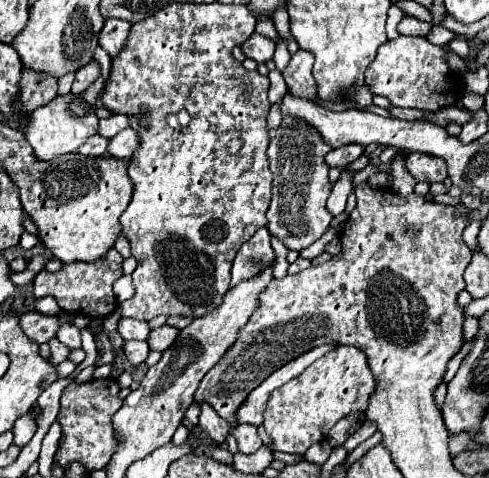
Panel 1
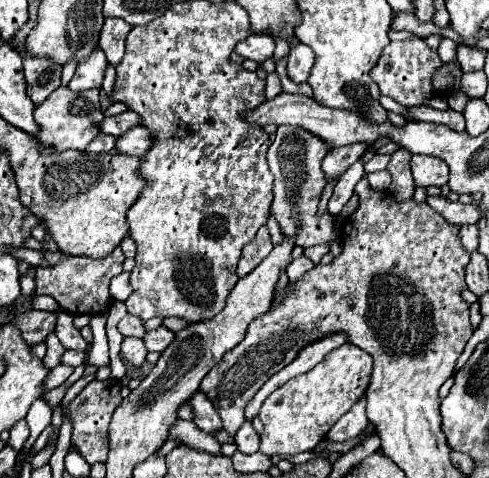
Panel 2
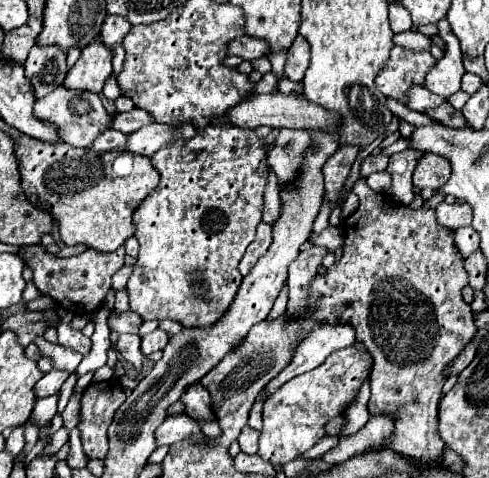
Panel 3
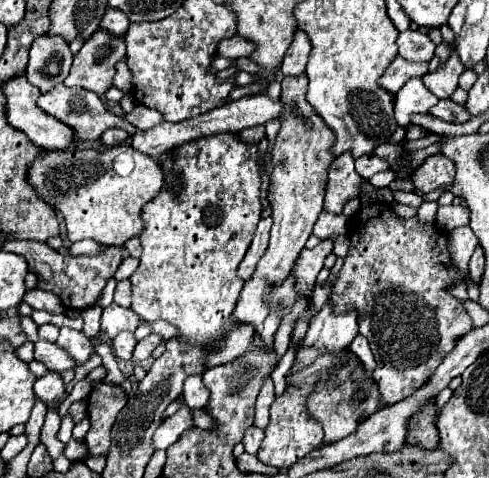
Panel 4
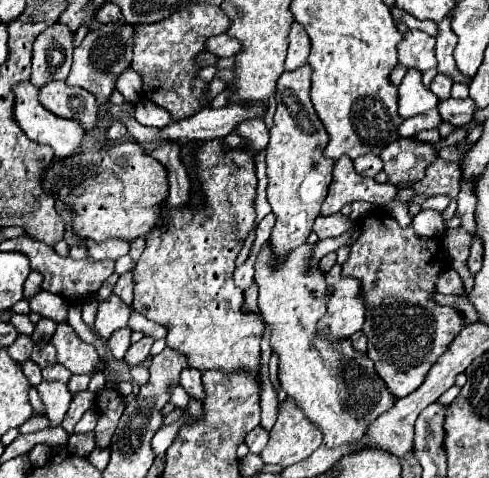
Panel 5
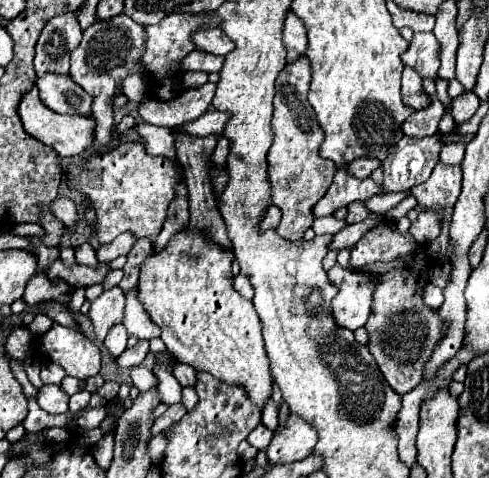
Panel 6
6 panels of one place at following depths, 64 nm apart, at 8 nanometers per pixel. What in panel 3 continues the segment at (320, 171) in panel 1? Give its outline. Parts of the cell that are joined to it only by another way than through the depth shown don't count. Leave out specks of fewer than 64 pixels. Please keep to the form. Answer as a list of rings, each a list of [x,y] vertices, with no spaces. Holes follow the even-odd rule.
[[[286,128],[280,130],[276,146],[268,156],[268,164],[276,172],[280,186],[290,182],[296,176],[302,154],[308,148],[308,144],[310,138],[304,130],[286,130]],[[336,226],[326,228],[320,236],[310,234],[310,240],[312,240],[316,246],[328,248],[330,252],[336,252],[336,250],[342,250],[342,248],[344,248],[344,234],[342,234],[342,230],[336,228]]]

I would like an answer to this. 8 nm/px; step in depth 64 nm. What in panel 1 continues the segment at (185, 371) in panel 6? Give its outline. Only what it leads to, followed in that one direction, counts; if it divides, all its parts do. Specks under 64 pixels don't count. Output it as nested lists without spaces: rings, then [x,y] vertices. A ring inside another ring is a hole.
[[[198,404],[198,406],[200,406],[200,422],[198,422],[198,426],[200,426],[214,442],[222,444],[224,438],[226,438],[226,434],[228,434],[232,428],[228,426],[226,420],[222,420],[222,418],[216,414],[216,410],[214,410],[210,404]]]

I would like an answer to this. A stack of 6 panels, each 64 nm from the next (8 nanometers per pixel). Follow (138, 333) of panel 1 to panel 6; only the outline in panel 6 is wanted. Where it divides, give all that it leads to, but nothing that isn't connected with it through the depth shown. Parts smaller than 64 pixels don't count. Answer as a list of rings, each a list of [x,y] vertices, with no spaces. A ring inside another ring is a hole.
[[[118,286],[104,290],[90,306],[90,314],[94,314],[90,320],[96,330],[96,340],[104,342],[110,326],[122,322],[124,316],[124,292],[120,292]]]

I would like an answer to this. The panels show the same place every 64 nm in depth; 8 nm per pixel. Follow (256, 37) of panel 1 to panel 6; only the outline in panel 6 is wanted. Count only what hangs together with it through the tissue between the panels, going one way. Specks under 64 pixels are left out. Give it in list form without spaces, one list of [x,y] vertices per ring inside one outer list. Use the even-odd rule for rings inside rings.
[[[202,28],[192,34],[192,40],[198,50],[218,54],[218,56],[226,56],[228,52],[234,50],[232,40],[228,40],[228,36],[220,28]]]

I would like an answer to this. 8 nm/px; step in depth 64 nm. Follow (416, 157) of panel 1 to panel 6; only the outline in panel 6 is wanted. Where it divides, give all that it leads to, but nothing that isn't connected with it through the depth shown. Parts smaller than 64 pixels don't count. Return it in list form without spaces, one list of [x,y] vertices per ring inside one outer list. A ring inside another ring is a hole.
[[[442,162],[436,164],[432,176],[412,188],[412,196],[418,200],[424,212],[434,212],[440,216],[440,224],[444,224],[444,210],[454,208],[462,188],[462,172],[460,166],[446,166]]]

